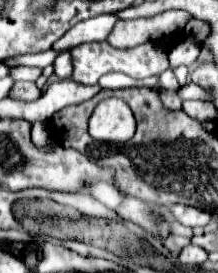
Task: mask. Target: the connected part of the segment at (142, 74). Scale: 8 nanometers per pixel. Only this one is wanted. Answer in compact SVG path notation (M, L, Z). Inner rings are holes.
M167 37L158 42L147 42L135 46L135 48L129 48L129 50L113 48L106 41L83 44L81 48L73 48L73 52L71 52L71 60L73 60L73 76L71 78L81 84L97 84L99 78L107 72L123 72L135 80L161 74L169 68L168 53L175 42L175 39Z

